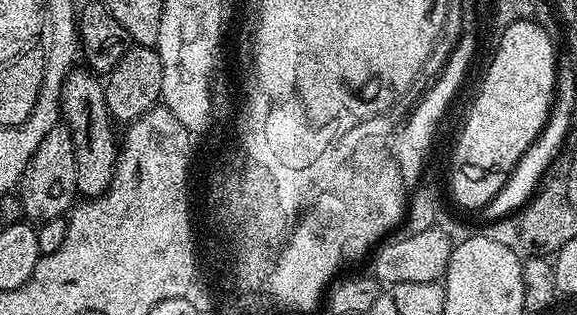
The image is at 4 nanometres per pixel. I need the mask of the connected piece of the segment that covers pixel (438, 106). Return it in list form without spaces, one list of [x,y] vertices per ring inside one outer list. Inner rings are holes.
[[[460,33],[460,38],[452,50],[444,69],[436,75],[435,82],[421,95],[420,101],[413,106],[411,114],[406,124],[401,128],[398,136],[395,135],[396,157],[400,164],[400,174],[402,174],[404,185],[408,188],[415,187],[417,180],[424,170],[424,164],[436,136],[436,127],[439,126],[448,106],[456,98],[456,93],[460,90],[460,85],[464,82],[464,77],[468,74],[468,65],[472,58],[477,57],[478,50],[472,46],[472,34]]]

